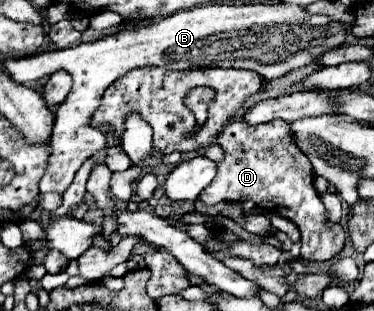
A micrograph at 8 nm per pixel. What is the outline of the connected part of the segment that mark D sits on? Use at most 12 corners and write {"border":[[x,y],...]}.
{"border":[[235,120],[205,204],[253,200],[297,224],[303,260],[331,260],[311,162],[283,120]]}

